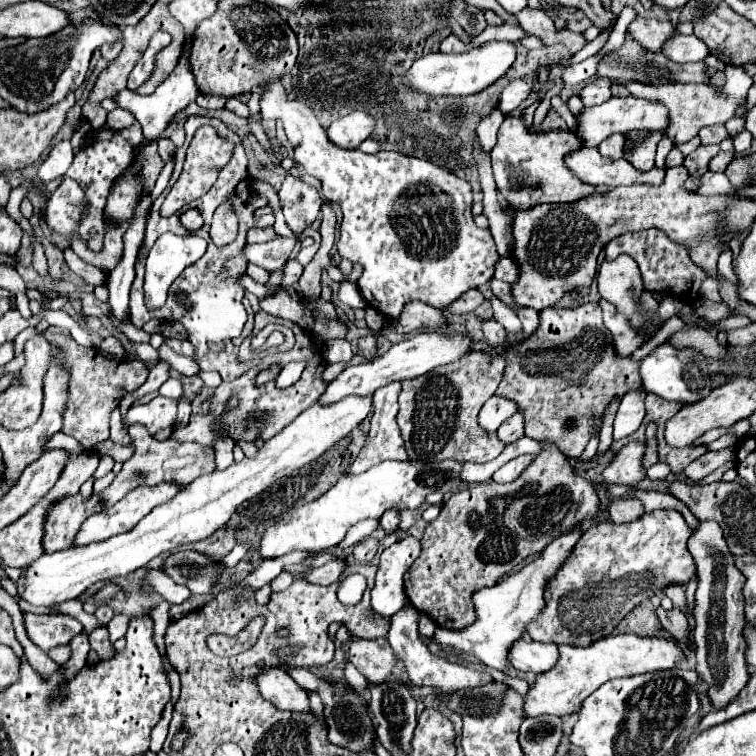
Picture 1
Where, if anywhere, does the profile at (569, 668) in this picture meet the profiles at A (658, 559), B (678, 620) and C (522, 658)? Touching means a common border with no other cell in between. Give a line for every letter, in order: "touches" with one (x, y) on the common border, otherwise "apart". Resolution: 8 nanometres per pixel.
A: touches (589, 644)
B: touches (678, 639)
C: touches (554, 665)

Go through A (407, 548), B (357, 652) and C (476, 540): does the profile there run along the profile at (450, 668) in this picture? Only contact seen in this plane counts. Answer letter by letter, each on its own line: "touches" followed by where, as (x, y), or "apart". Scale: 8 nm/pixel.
A: touches (396, 612)
B: touches (391, 648)
C: touches (414, 608)

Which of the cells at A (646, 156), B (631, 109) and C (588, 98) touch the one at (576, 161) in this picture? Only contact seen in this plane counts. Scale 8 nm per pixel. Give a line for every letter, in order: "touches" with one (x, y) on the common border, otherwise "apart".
A: touches (637, 168)
B: touches (588, 145)
C: apart

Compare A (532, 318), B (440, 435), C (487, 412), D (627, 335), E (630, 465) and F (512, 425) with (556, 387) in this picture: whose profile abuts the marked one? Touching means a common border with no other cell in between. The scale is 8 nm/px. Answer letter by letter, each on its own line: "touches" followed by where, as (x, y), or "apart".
A: touches (537, 328)
B: touches (504, 373)
C: touches (508, 398)
D: touches (610, 333)
E: apart
F: touches (524, 420)

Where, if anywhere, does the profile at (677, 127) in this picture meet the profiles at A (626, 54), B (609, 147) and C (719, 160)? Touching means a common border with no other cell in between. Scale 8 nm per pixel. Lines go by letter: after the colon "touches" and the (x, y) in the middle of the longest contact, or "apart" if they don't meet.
A: touches (668, 82)
B: apart
C: apart

